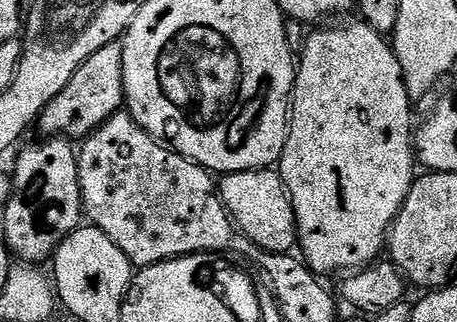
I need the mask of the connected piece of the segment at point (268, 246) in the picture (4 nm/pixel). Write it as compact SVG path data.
M274 169L261 171L235 171L220 179L220 198L234 226L263 251L285 255L295 250L298 242L298 222L294 203L290 199L281 174Z

